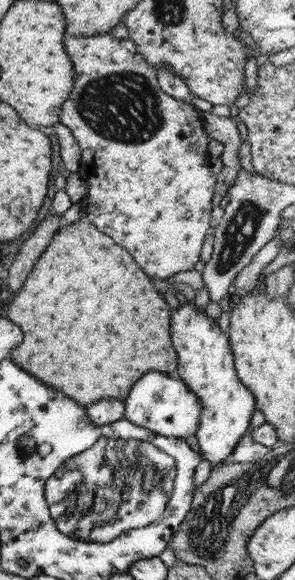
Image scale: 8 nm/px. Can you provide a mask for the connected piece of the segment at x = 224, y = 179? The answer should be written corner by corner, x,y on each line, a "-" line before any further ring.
201,112
200,118
204,132
223,144
222,154
219,156
222,162
222,170
215,175
214,193
226,195
236,173
240,168
237,151
240,149
240,141
243,139
243,130
239,124
233,122
230,117
220,118
211,112

